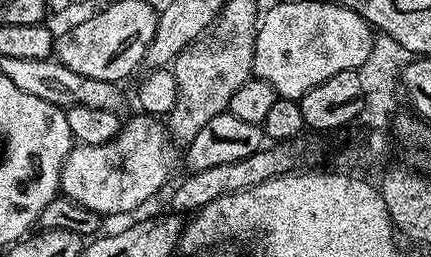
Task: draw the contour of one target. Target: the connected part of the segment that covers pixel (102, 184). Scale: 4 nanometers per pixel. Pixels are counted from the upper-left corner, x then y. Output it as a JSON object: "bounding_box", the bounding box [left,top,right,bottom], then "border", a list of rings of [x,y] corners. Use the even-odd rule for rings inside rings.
{"bounding_box":[60,114,180,218],"border":[[[137,114],[129,121],[125,121],[122,131],[117,132],[111,140],[104,142],[103,144],[78,144],[77,146],[71,147],[68,158],[64,162],[62,167],[62,186],[60,189],[61,195],[67,196],[72,202],[76,202],[80,206],[88,206],[88,210],[97,212],[99,216],[103,218],[109,218],[109,216],[122,216],[125,212],[134,212],[141,204],[146,204],[166,183],[170,180],[170,175],[174,172],[174,167],[180,164],[180,152],[178,154],[175,141],[172,139],[165,123],[159,117],[152,116],[149,114]]]}

